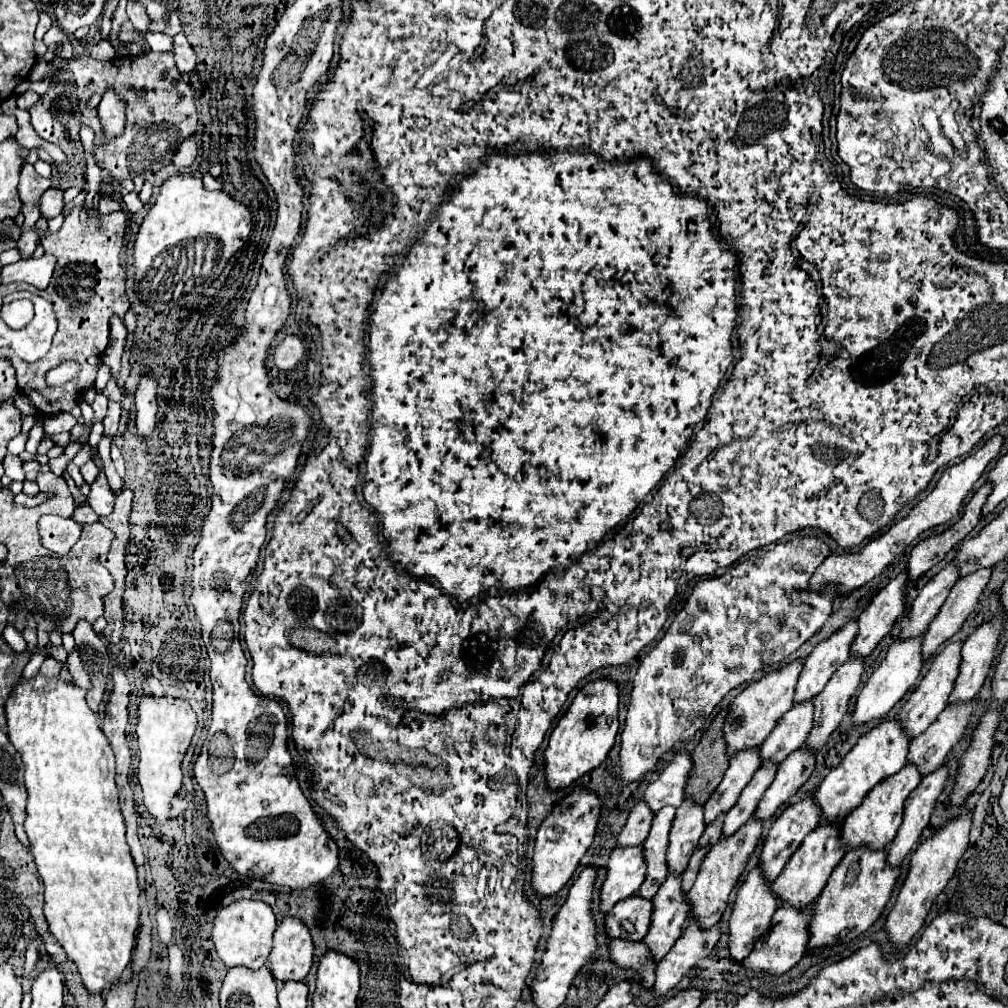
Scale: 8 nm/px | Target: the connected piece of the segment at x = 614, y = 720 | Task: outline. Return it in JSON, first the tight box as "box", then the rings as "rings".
{"box":[544,679,618,791],"rings":[[[596,679],[586,683],[568,711],[554,727],[548,747],[544,749],[544,775],[550,791],[562,791],[586,773],[600,767],[614,745],[618,733],[618,685],[608,679]]]}

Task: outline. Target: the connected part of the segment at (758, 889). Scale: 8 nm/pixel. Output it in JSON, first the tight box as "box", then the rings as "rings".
{"box":[728,869,778,961],"rings":[[[758,869],[750,871],[734,901],[734,909],[732,909],[732,915],[728,921],[728,935],[730,935],[728,951],[730,951],[730,959],[734,959],[734,961],[742,961],[750,953],[750,949],[754,947],[754,941],[758,941],[758,937],[762,933],[766,933],[766,929],[770,927],[770,917],[778,909],[778,899],[772,895],[770,883],[760,881],[760,877],[762,877],[762,873],[758,873]]]}

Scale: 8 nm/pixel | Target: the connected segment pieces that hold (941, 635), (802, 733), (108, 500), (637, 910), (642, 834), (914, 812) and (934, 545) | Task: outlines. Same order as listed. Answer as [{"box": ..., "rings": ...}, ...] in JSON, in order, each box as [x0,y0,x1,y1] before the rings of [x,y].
[{"box":[922,569,992,661],"rings":[[[980,569],[972,573],[970,577],[960,579],[952,587],[948,599],[944,601],[942,609],[938,611],[938,615],[934,617],[934,621],[930,623],[928,631],[922,637],[922,659],[924,661],[962,627],[966,617],[974,611],[980,593],[990,579],[990,573],[992,569]]]},{"box":[760,701,814,765],"rings":[[[806,701],[802,705],[794,705],[782,721],[778,721],[778,729],[770,735],[770,741],[760,747],[760,763],[772,761],[774,765],[780,765],[792,751],[802,747],[802,741],[806,741],[806,733],[810,733],[810,721],[814,707],[812,701]]]},{"box":[88,457,114,515],"rings":[[[98,457],[92,459],[100,469],[100,477],[96,479],[94,485],[90,485],[90,493],[88,493],[88,505],[98,513],[98,515],[110,515],[112,513],[112,507],[114,507],[114,495],[110,491],[110,485],[108,485],[108,479],[104,475],[104,467],[102,467],[102,461]]]},{"box":[606,895,650,941],"rings":[[[638,895],[618,901],[606,915],[606,935],[610,939],[642,941],[648,925],[650,925],[650,901],[642,901],[642,897]]]},{"box":[616,803,652,847],"rings":[[[636,803],[626,819],[626,825],[622,827],[622,831],[618,833],[616,839],[616,847],[634,847],[634,845],[642,845],[642,841],[646,839],[646,833],[650,829],[652,823],[652,813],[646,809],[646,805]]]},{"box":[886,765,948,867],"rings":[[[942,765],[938,771],[930,773],[930,777],[924,777],[918,789],[914,789],[910,797],[904,801],[902,825],[896,833],[896,839],[888,845],[888,853],[886,853],[886,863],[890,867],[898,867],[902,859],[910,853],[912,845],[922,835],[922,829],[928,825],[930,813],[934,811],[936,797],[942,793],[946,785],[946,777],[948,771]]]},{"box":[908,485,990,583],"rings":[[[984,485],[980,487],[972,499],[968,501],[964,513],[962,513],[962,519],[952,525],[948,531],[944,531],[942,535],[936,535],[936,537],[928,537],[924,541],[920,541],[912,553],[910,553],[910,561],[908,561],[908,583],[914,583],[920,575],[924,575],[926,571],[930,571],[938,561],[942,561],[946,557],[946,553],[958,545],[978,523],[980,519],[980,511],[986,503],[986,497],[990,493],[990,485]]]}]

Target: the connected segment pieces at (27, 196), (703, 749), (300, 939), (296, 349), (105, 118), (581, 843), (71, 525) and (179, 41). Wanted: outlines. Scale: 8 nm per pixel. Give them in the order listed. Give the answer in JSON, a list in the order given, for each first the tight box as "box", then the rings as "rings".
[{"box":[18,163,50,233],"rings":[[[24,163],[20,169],[20,183],[18,183],[18,195],[20,201],[24,203],[22,213],[24,213],[24,225],[22,225],[22,233],[30,227],[34,227],[34,223],[38,221],[38,209],[34,209],[34,201],[38,201],[38,197],[50,189],[50,181],[42,179],[36,171],[34,165]]]},{"box":[684,709,728,805],"rings":[[[722,709],[714,719],[708,731],[702,735],[700,743],[692,751],[692,771],[684,787],[684,799],[704,805],[706,799],[714,793],[718,783],[728,769],[728,757],[722,745],[722,719],[726,709]]]},{"box":[268,917,314,981],"rings":[[[286,917],[274,931],[274,947],[268,957],[268,969],[274,981],[304,981],[314,957],[314,945],[308,927],[294,919]]]},{"box":[272,335,306,371],"rings":[[[288,335],[276,345],[272,359],[274,359],[274,365],[278,369],[286,371],[286,369],[294,369],[302,361],[304,353],[306,353],[306,347],[304,347],[302,337]]]},{"box":[98,93,126,137],"rings":[[[106,93],[98,105],[98,117],[106,137],[116,137],[122,133],[126,125],[124,103],[116,97],[116,93]]]},{"box":[530,787,600,897],"rings":[[[578,787],[570,795],[566,795],[564,801],[558,803],[552,809],[552,813],[542,821],[536,841],[534,841],[532,881],[530,881],[538,897],[556,895],[574,875],[580,859],[584,857],[584,853],[588,851],[594,839],[598,817],[600,817],[600,799],[596,797],[594,791]]]},{"box":[38,517,82,555],"rings":[[[40,517],[38,531],[42,545],[56,545],[56,549],[52,551],[58,555],[66,555],[70,547],[80,539],[82,525],[62,517]]]},{"box":[170,33,196,73],"rings":[[[178,33],[178,35],[172,37],[172,41],[174,41],[174,47],[170,49],[170,53],[174,55],[174,61],[178,65],[178,71],[180,73],[194,71],[194,67],[196,67],[196,55],[194,55],[190,43],[186,41],[186,35],[184,33]]]}]

